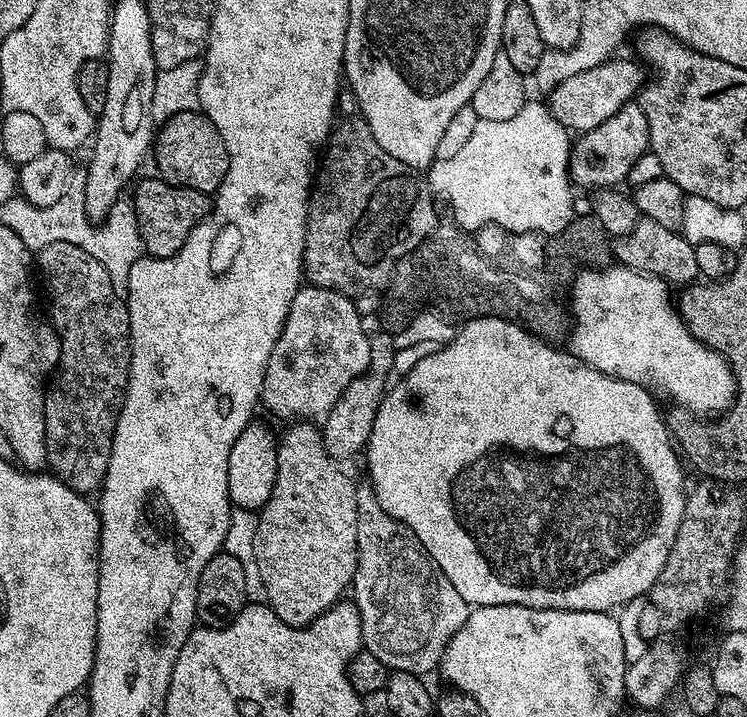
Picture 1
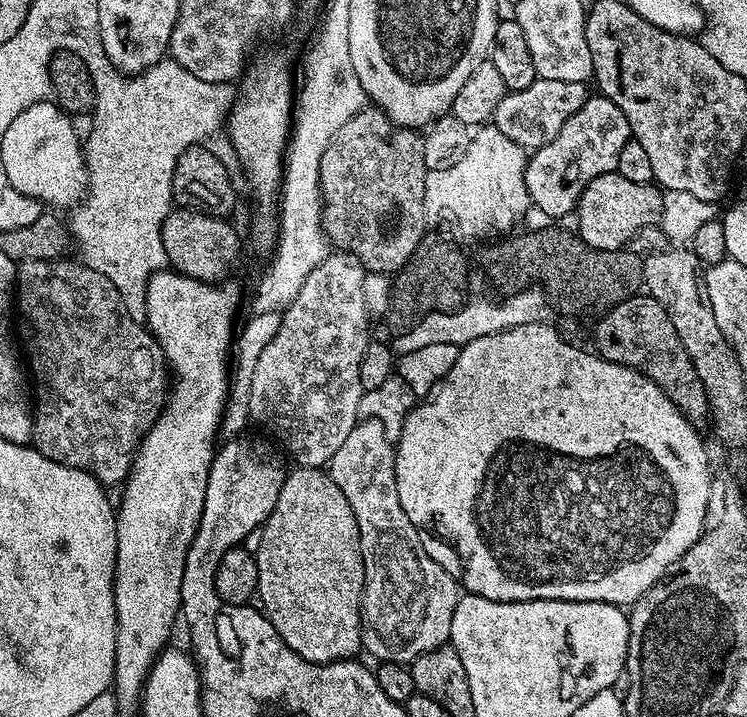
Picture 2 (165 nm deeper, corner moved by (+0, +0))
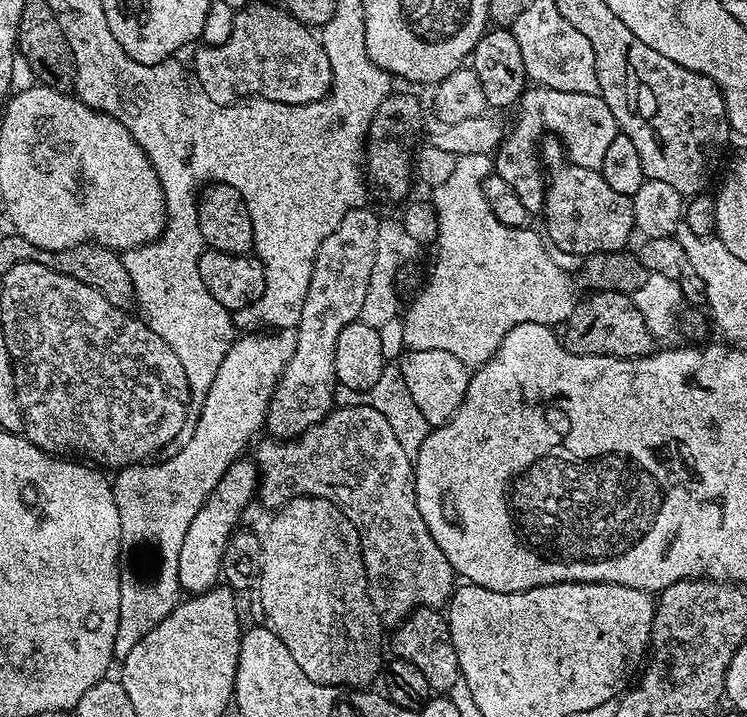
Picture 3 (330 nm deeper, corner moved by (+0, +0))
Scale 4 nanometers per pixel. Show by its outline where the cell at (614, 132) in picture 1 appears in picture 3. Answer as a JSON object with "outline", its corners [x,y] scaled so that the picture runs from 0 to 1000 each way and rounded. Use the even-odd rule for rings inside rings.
{"outline":[[[712,120],[697,134],[689,152],[691,169],[683,173],[669,205],[661,213],[661,240],[691,272],[691,279],[707,296],[728,294],[728,264],[731,245],[726,238],[720,197],[724,190],[738,187],[748,192],[759,212],[762,225],[780,234],[803,236],[817,198],[827,188],[825,166],[817,159],[802,131],[768,131],[758,126]]]}

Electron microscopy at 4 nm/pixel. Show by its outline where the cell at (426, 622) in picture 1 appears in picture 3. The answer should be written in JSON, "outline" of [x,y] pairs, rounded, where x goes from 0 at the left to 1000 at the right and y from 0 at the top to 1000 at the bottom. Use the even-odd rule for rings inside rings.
{"outline":[[[497,562],[471,563],[467,569],[451,568],[439,576],[439,580],[396,609],[395,614],[373,615],[368,611],[353,611],[348,621],[341,621],[343,632],[340,640],[343,651],[348,656],[348,678],[345,682],[345,697],[349,697],[356,707],[363,711],[373,711],[386,703],[394,695],[400,692],[424,692],[426,695],[436,695],[447,706],[452,706],[458,711],[458,717],[463,717],[463,722],[469,722],[469,728],[482,742],[482,760],[485,762],[485,778],[490,789],[490,812],[493,813],[493,827],[495,828],[495,840],[501,845],[501,851],[506,856],[510,872],[534,873],[557,852],[558,848],[581,848],[593,849],[600,838],[605,835],[608,824],[608,799],[602,784],[597,784],[597,773],[592,773],[592,767],[586,767],[586,756],[581,756],[581,750],[576,750],[576,739],[570,739],[570,728],[565,728],[565,717],[560,714],[560,700],[557,699],[557,656],[554,651],[553,637],[544,633],[544,628],[538,628],[538,616],[533,616],[533,609],[527,605],[527,594],[519,587],[519,582],[514,580],[506,572],[498,569]]]}

